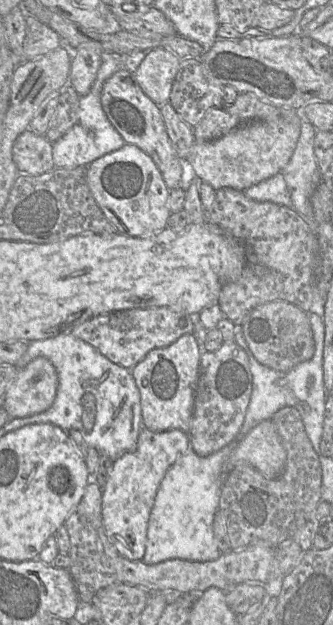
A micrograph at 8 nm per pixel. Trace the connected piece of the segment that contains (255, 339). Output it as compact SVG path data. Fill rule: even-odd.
M272 301L258 306L245 318L241 330L255 359L279 372L288 372L310 360L315 352L308 313L286 301Z

